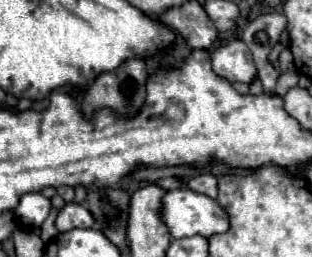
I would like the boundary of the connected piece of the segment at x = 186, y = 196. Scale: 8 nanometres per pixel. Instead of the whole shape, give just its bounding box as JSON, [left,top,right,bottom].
[161,187,229,239]

